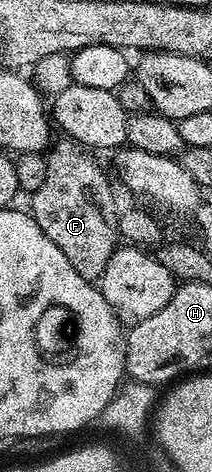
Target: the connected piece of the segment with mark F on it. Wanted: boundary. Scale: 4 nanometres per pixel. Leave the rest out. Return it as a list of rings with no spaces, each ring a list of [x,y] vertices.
[[[55,138],[45,152],[45,157],[44,185],[40,185],[40,189],[29,196],[29,214],[34,216],[36,225],[40,225],[48,241],[52,241],[52,245],[56,245],[56,249],[68,257],[72,269],[76,269],[80,277],[91,281],[101,280],[116,249],[116,227],[111,220],[110,223],[106,220],[105,213],[98,208],[94,199],[110,199],[114,191],[101,165],[93,159],[95,156],[75,139]]]

